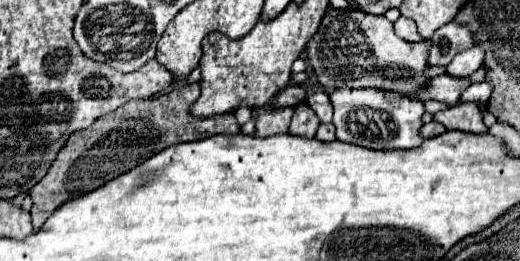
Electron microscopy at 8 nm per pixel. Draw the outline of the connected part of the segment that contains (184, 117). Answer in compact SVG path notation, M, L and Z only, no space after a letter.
M191 83L159 97L151 97L143 101L131 99L125 105L121 105L117 111L97 119L93 127L69 135L69 143L61 147L57 159L51 163L49 171L45 173L45 179L41 179L41 183L37 183L29 191L33 199L33 209L31 209L33 229L37 231L61 203L101 187L103 183L137 167L145 159L163 151L165 147L183 141L205 139L217 133L225 133L225 135L239 133L239 123L235 113L213 115L213 117L195 117L191 113L191 103L197 101L199 91L201 85Z

